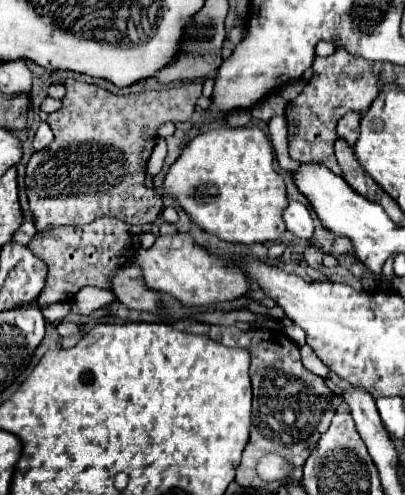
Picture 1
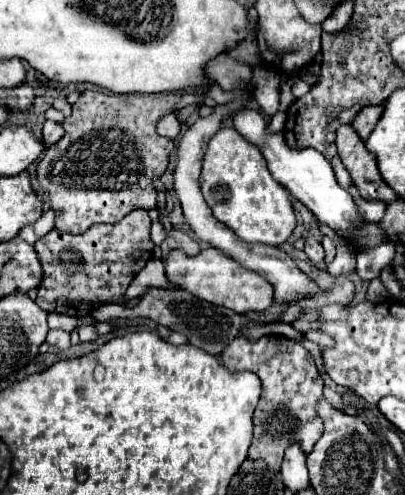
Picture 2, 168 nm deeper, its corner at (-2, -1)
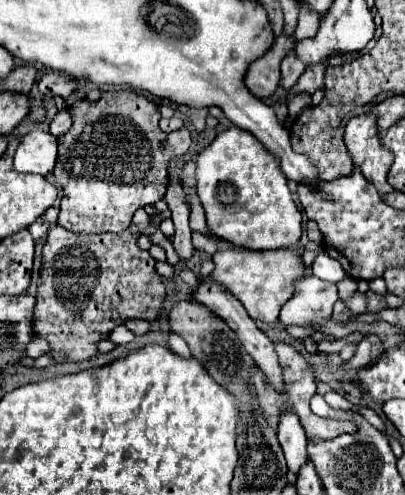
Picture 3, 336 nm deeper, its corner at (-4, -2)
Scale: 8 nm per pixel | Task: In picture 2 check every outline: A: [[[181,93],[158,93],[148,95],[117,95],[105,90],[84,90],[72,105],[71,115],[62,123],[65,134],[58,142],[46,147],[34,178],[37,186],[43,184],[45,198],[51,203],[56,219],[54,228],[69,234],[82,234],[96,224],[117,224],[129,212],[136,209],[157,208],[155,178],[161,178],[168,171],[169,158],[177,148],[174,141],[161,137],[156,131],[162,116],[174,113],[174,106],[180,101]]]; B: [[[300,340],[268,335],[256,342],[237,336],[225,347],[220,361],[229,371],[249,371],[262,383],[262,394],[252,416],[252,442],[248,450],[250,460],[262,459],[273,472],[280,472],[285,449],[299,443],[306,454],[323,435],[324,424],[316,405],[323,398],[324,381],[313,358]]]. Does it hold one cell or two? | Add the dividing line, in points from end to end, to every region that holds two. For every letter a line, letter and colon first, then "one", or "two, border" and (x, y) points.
A: one
B: one

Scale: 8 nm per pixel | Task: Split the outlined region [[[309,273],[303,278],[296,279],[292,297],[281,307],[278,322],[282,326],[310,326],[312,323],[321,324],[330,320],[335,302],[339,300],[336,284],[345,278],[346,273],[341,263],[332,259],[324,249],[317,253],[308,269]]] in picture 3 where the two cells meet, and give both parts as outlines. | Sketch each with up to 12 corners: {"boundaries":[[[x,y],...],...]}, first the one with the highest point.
{"boundaries":[[[322,248],[308,271],[334,284],[346,276],[341,263]],[[307,273],[281,307],[282,326],[330,320],[336,284]]]}

